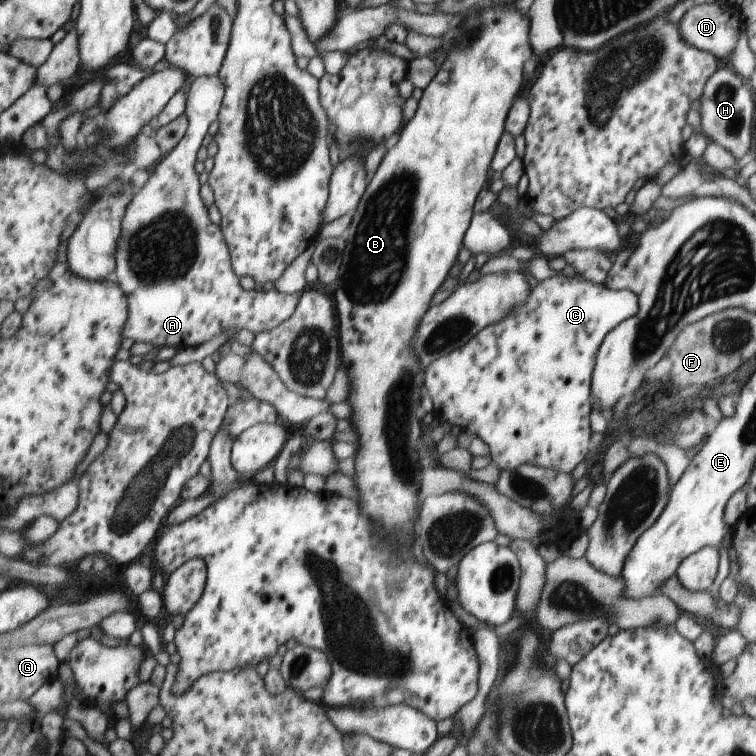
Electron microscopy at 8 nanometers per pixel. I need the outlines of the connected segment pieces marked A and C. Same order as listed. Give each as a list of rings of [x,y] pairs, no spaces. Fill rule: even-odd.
[[[219,74],[199,76],[190,81],[186,110],[190,125],[185,138],[157,164],[148,181],[138,190],[127,208],[122,224],[123,232],[118,242],[114,277],[127,292],[129,300],[129,318],[123,328],[123,338],[131,338],[134,342],[147,342],[149,346],[156,348],[173,346],[178,350],[205,344],[219,334],[234,334],[243,328],[253,333],[270,331],[295,311],[298,295],[285,295],[274,288],[268,291],[245,290],[241,286],[241,278],[232,264],[230,246],[222,227],[211,222],[209,210],[201,198],[201,184],[205,177],[197,174],[195,166],[203,140],[209,134],[209,126],[219,118],[224,98],[225,86]]]
[[[556,272],[554,276],[549,276],[541,282],[536,282],[535,286],[529,286],[527,290],[527,300],[519,306],[513,306],[503,320],[497,324],[489,324],[483,330],[470,338],[464,345],[456,348],[455,352],[449,352],[447,356],[437,358],[425,368],[425,382],[423,387],[425,394],[431,398],[432,413],[438,418],[443,418],[449,425],[463,422],[465,428],[469,428],[469,437],[479,436],[479,438],[489,448],[489,456],[498,469],[512,469],[521,464],[533,464],[537,468],[555,470],[555,472],[571,472],[589,452],[589,374],[591,374],[593,363],[595,362],[595,352],[605,338],[609,330],[613,330],[621,320],[629,318],[638,311],[638,297],[634,292],[621,288],[610,288],[605,284],[591,284],[579,274],[567,278],[563,274]]]

